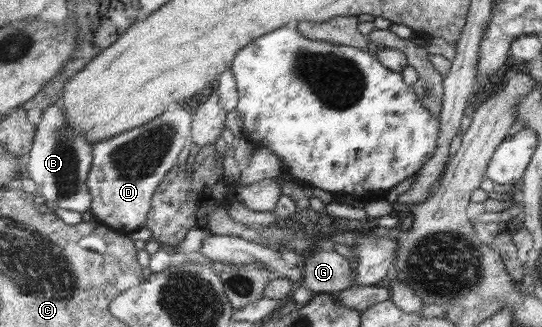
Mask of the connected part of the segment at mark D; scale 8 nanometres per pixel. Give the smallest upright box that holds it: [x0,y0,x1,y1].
[86,103,192,234]

